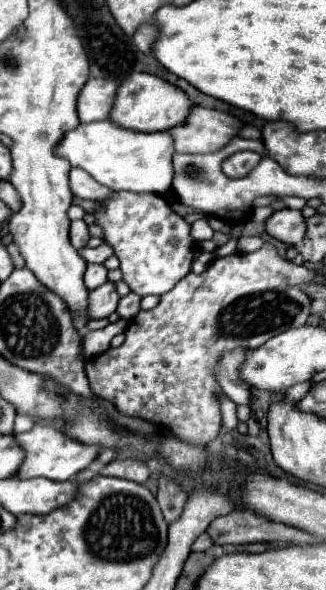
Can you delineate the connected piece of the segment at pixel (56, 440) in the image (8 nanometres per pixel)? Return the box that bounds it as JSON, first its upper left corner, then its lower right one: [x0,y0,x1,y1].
[16,420,100,482]

